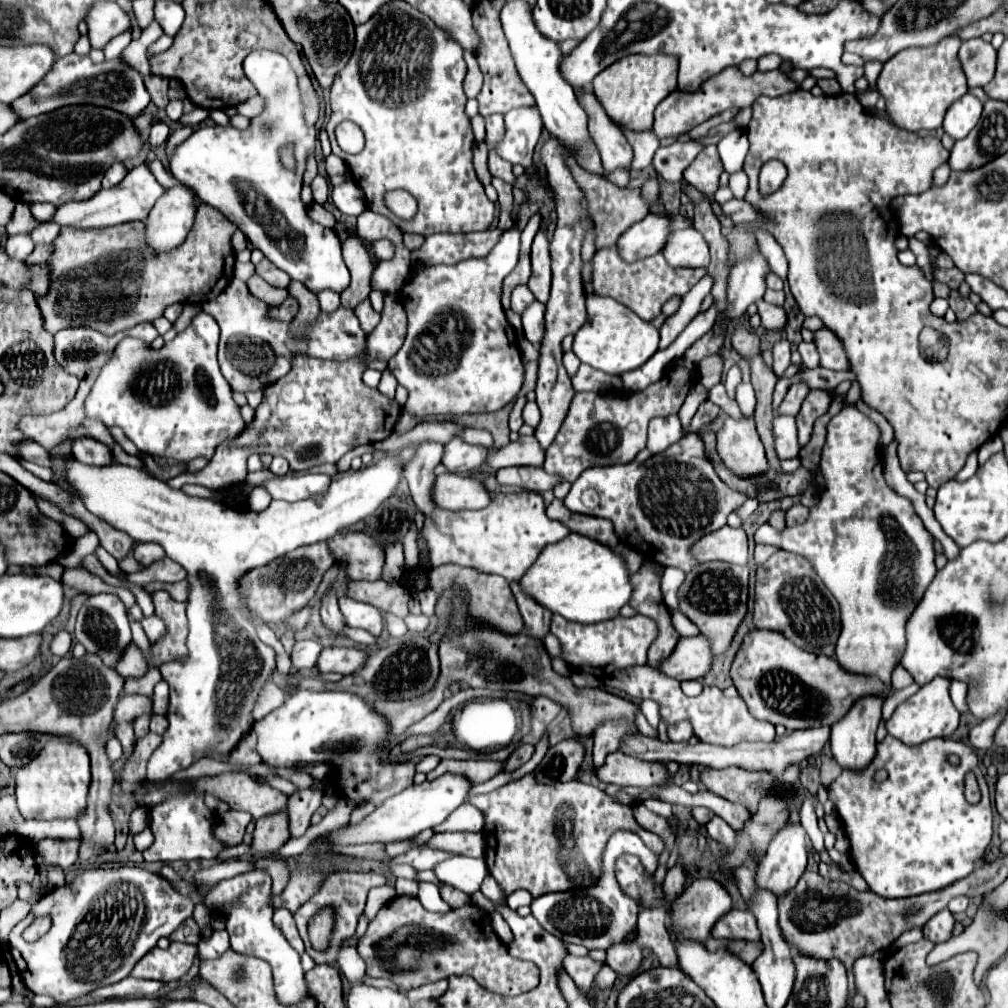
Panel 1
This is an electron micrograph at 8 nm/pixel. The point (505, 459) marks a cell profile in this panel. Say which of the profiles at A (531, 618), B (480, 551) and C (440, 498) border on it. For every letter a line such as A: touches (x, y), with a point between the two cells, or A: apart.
A: apart
B: apart
C: apart

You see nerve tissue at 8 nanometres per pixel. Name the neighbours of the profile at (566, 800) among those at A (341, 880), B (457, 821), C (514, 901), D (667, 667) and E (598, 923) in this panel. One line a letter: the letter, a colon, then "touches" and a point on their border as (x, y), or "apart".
A: apart
B: touches (480, 811)
C: touches (521, 889)
D: apart
E: touches (602, 861)

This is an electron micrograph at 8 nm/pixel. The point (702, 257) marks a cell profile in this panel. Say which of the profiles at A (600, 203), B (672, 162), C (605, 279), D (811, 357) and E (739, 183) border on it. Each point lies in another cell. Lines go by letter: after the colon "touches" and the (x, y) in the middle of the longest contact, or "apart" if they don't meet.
A: apart
B: apart
C: touches (678, 267)
D: apart
E: apart

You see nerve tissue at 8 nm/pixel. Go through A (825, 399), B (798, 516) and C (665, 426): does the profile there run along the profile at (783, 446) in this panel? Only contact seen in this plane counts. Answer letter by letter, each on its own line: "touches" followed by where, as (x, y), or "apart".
A: touches (797, 432)
B: apart
C: apart

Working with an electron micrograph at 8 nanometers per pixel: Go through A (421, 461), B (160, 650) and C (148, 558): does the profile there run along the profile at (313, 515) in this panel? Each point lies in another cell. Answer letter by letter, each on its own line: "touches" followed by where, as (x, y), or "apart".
A: touches (405, 461)
B: touches (186, 639)
C: touches (155, 543)

